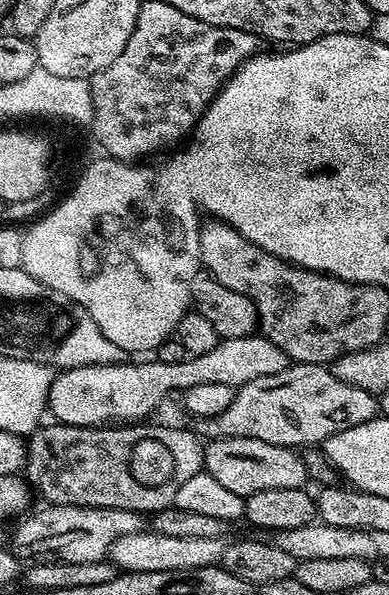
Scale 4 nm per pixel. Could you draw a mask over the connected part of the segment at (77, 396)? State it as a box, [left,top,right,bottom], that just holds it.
[48,335,290,427]

